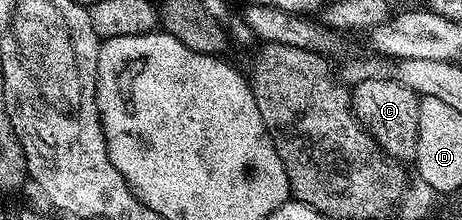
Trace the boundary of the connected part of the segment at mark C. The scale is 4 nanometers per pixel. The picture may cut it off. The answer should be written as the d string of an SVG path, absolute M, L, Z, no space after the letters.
M389 78L363 79L351 89L351 104L358 123L375 139L381 150L398 163L412 162L417 155L418 100L417 94Z

